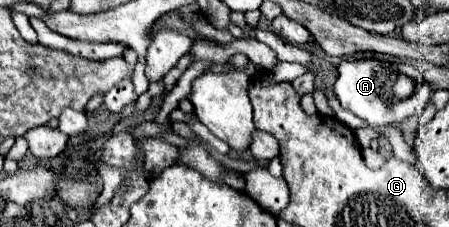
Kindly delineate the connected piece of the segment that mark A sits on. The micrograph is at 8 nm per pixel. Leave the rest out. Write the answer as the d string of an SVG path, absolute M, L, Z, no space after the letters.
M343 60L339 66L339 78L335 82L335 94L341 102L341 106L349 112L353 112L357 118L365 120L369 126L387 126L391 122L403 122L405 118L413 116L423 108L423 104L429 100L429 84L421 78L413 78L413 90L407 98L395 96L395 84L399 72L399 64L395 62L383 62L383 60Z

